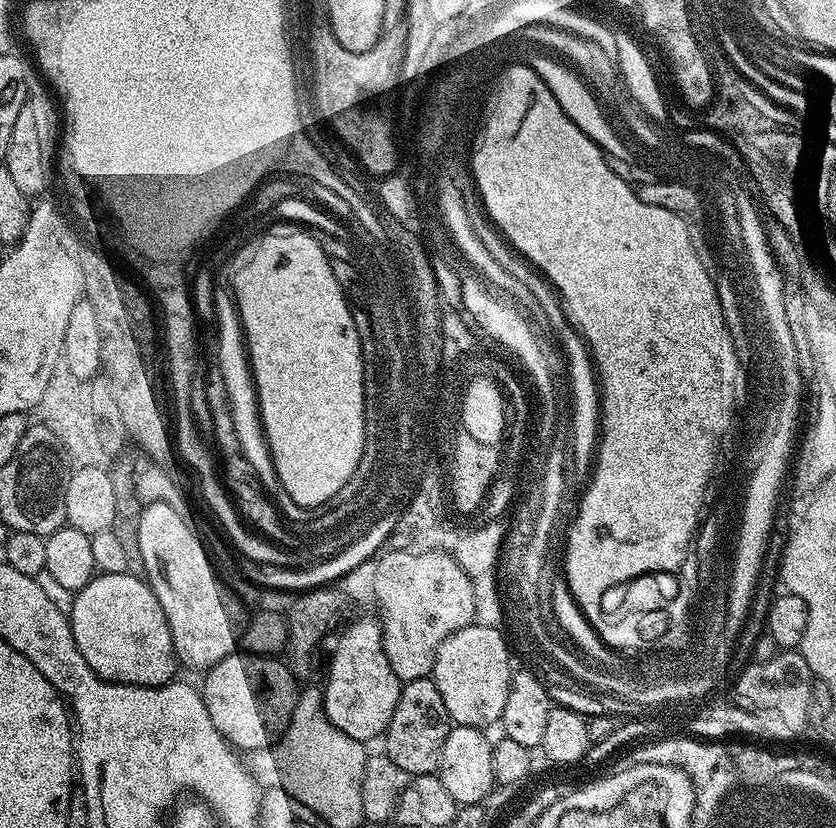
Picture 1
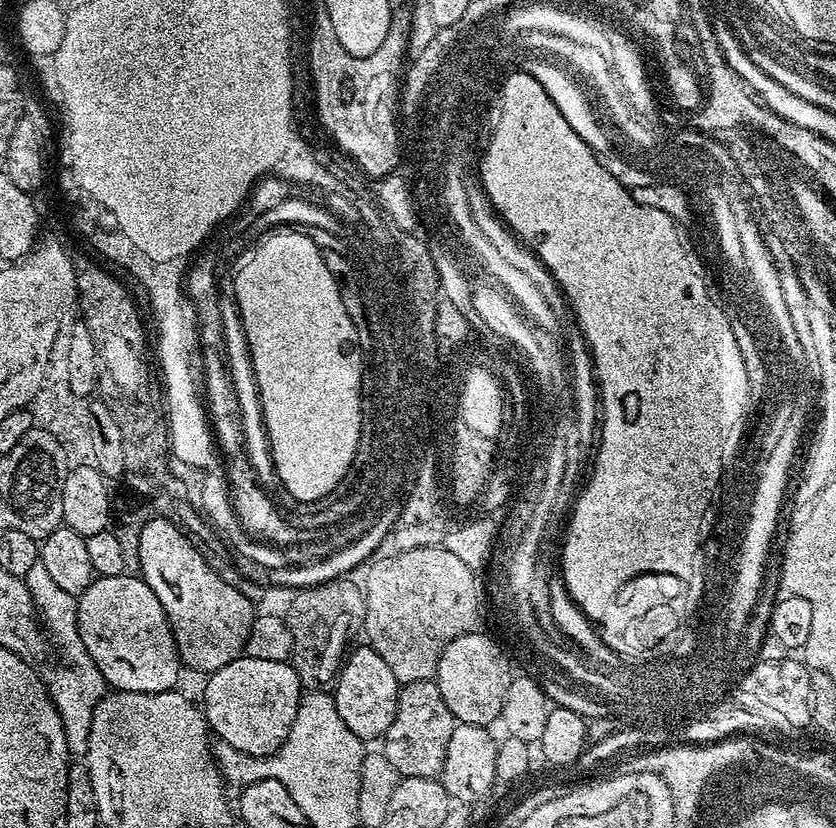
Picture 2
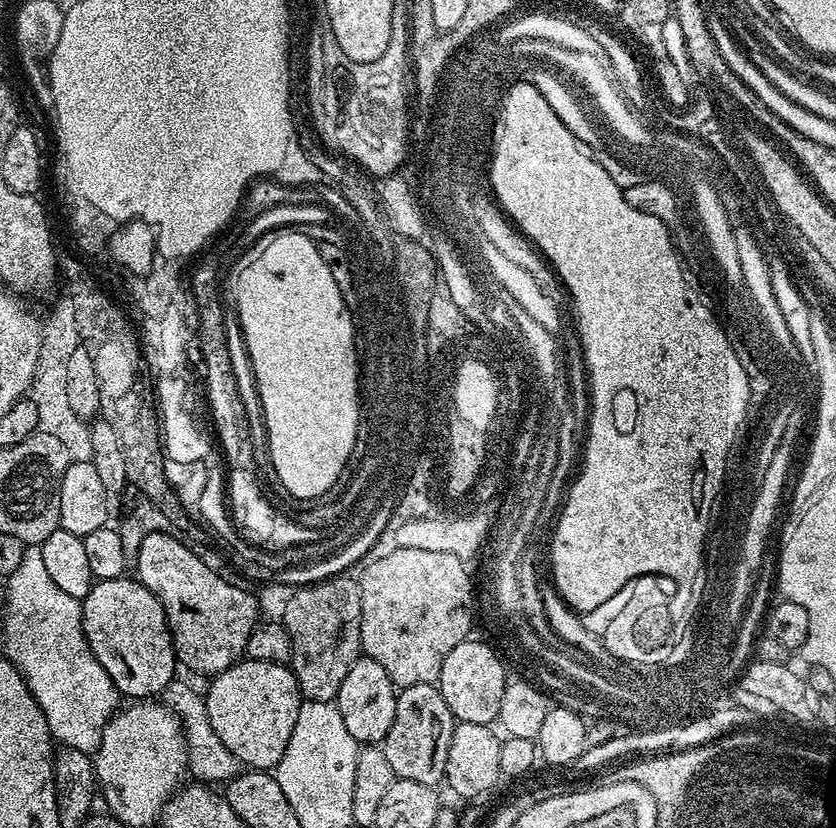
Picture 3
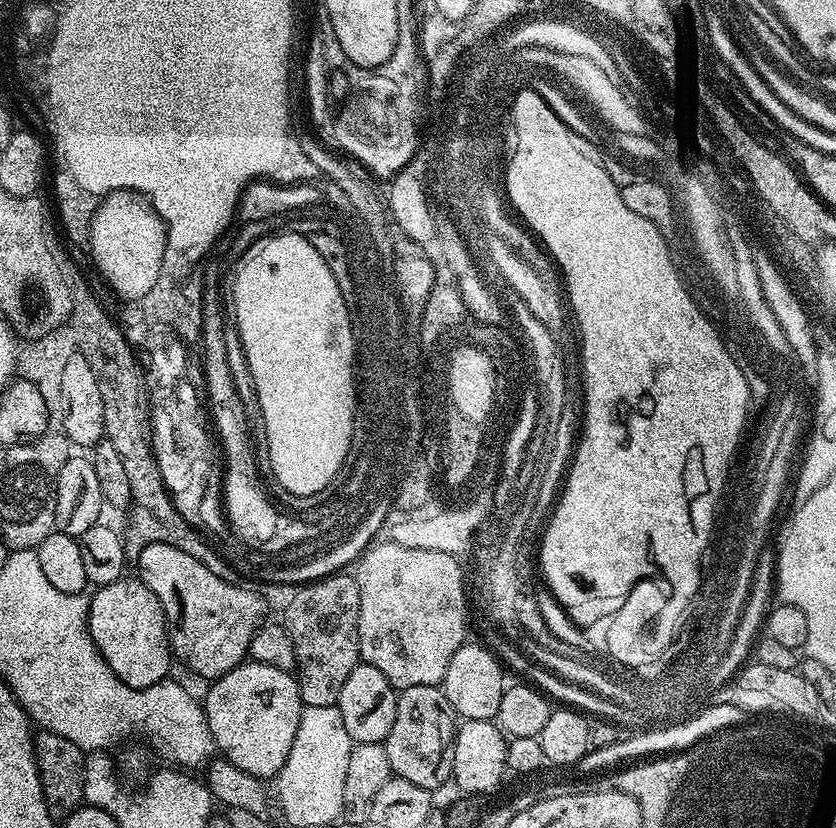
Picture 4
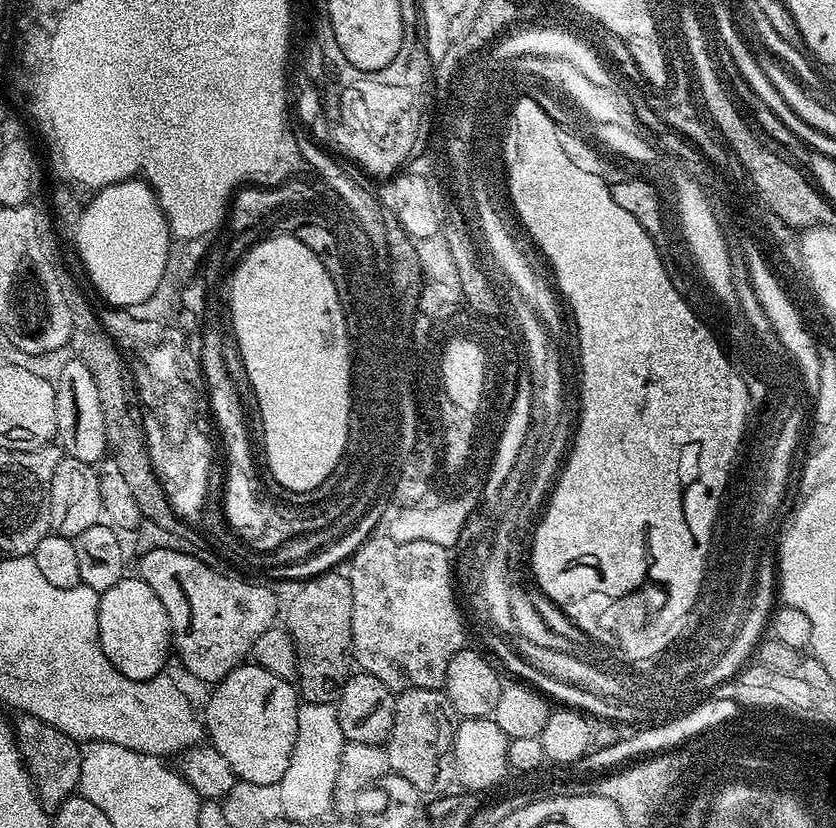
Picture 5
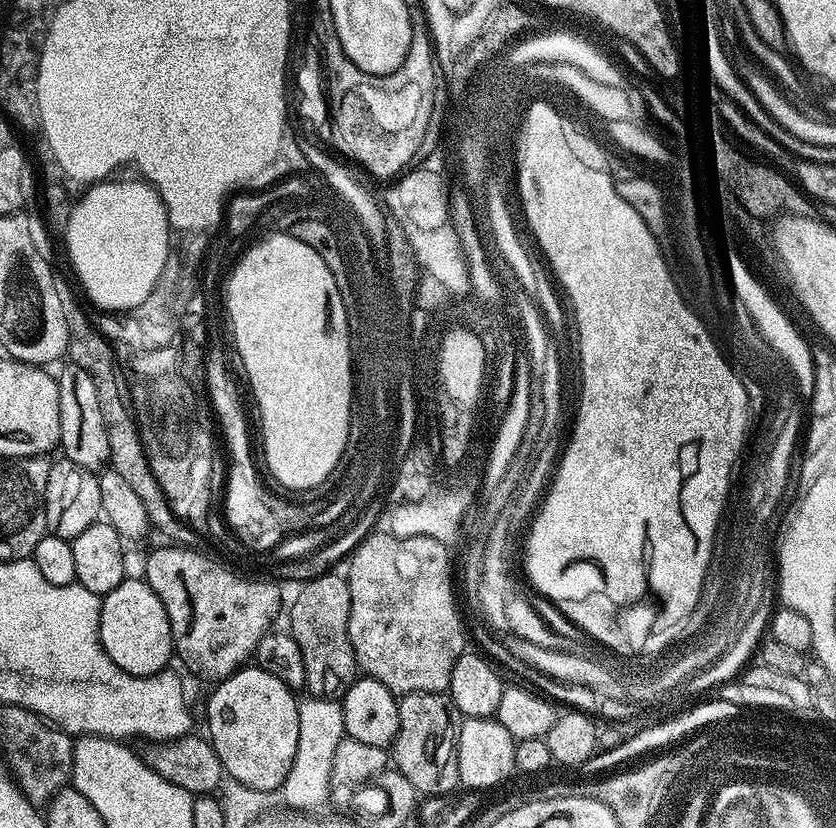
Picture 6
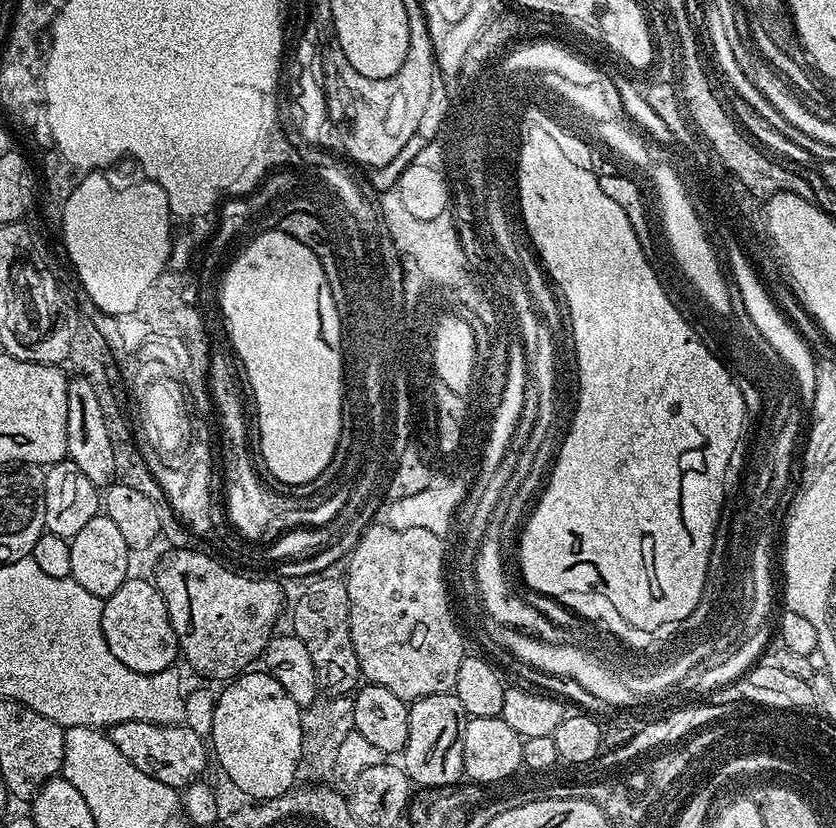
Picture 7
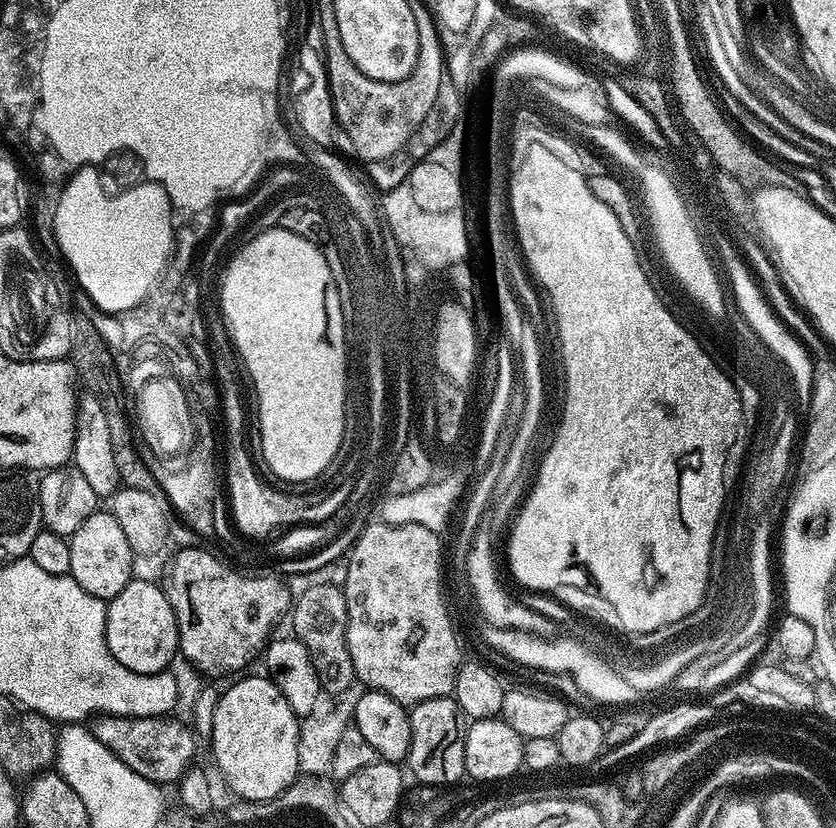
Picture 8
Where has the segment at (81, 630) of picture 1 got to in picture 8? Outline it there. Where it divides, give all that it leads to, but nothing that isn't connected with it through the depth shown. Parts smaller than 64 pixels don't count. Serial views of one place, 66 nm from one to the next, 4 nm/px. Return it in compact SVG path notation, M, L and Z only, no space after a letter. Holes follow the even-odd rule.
M134 578L113 600L107 601L108 617L106 618L106 642L110 646L110 654L122 662L130 670L147 676L157 675L171 665L178 652L180 635L176 629L176 615L172 603L168 600L167 591L148 580Z

